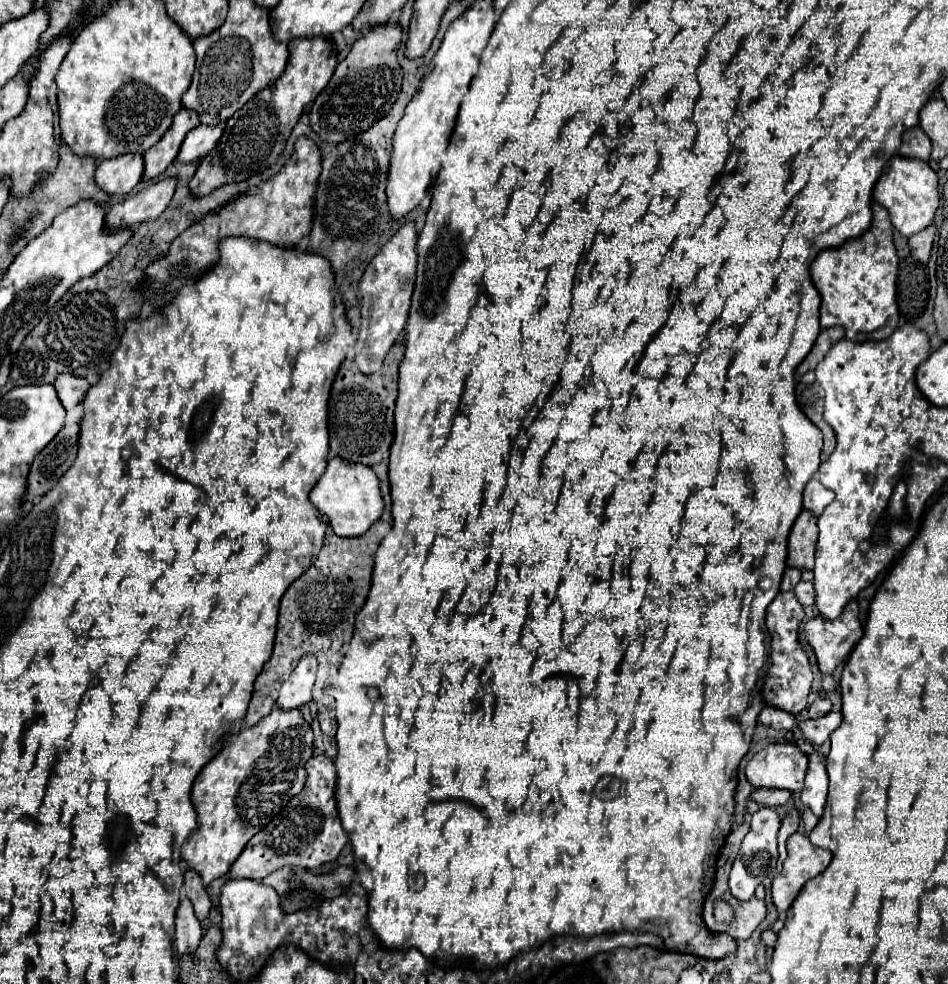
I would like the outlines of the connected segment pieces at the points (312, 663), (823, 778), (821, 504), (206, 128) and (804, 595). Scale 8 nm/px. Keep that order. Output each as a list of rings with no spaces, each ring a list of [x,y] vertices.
[[[305,653],[297,667],[293,669],[291,677],[283,683],[279,689],[277,705],[283,709],[301,707],[303,703],[311,701],[311,689],[315,683],[315,671],[317,671],[317,657],[313,653]]]
[[[811,753],[809,755],[809,769],[805,777],[805,787],[801,791],[801,801],[809,807],[817,817],[823,815],[825,797],[827,797],[827,771],[825,771],[825,755]]]
[[[811,479],[805,485],[805,493],[803,493],[803,507],[813,511],[813,515],[821,515],[823,509],[835,499],[835,493],[831,493],[831,489],[823,487],[817,479]]]
[[[221,123],[219,125],[199,125],[199,127],[195,127],[191,133],[187,133],[177,161],[179,163],[201,161],[203,155],[207,155],[215,147],[221,133],[223,133]]]
[[[799,581],[793,591],[795,591],[795,595],[803,607],[811,607],[815,603],[815,591],[813,591],[811,581]]]

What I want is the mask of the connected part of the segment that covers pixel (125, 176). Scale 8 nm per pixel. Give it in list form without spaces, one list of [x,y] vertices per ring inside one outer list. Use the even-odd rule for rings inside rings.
[[[129,155],[103,161],[95,171],[95,183],[107,195],[127,195],[135,189],[143,175],[143,157]]]

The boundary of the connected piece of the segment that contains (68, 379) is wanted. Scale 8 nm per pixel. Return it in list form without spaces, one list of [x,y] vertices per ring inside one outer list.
[[[61,375],[55,381],[57,395],[59,395],[59,399],[61,399],[65,409],[73,409],[77,403],[81,403],[83,397],[87,395],[89,387],[91,385],[85,379],[75,377],[75,375]]]

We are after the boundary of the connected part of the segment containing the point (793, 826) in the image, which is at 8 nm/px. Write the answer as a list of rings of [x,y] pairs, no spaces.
[[[793,809],[793,811],[783,819],[781,829],[779,829],[777,835],[777,847],[779,852],[777,863],[783,863],[787,858],[787,837],[789,837],[791,833],[795,833],[795,831],[797,831],[797,827],[799,827],[799,811],[797,811],[797,809]]]

